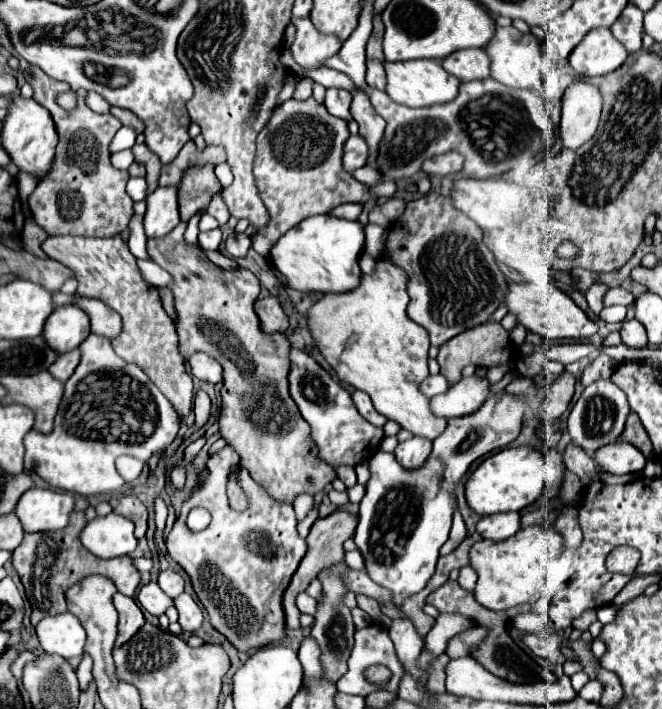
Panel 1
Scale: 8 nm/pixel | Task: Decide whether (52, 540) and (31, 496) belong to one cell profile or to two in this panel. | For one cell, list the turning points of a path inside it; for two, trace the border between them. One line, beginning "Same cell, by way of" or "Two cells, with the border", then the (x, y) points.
Two cells, with the border (26, 532), (36, 533), (64, 529), (69, 524), (70, 514), (76, 508)

